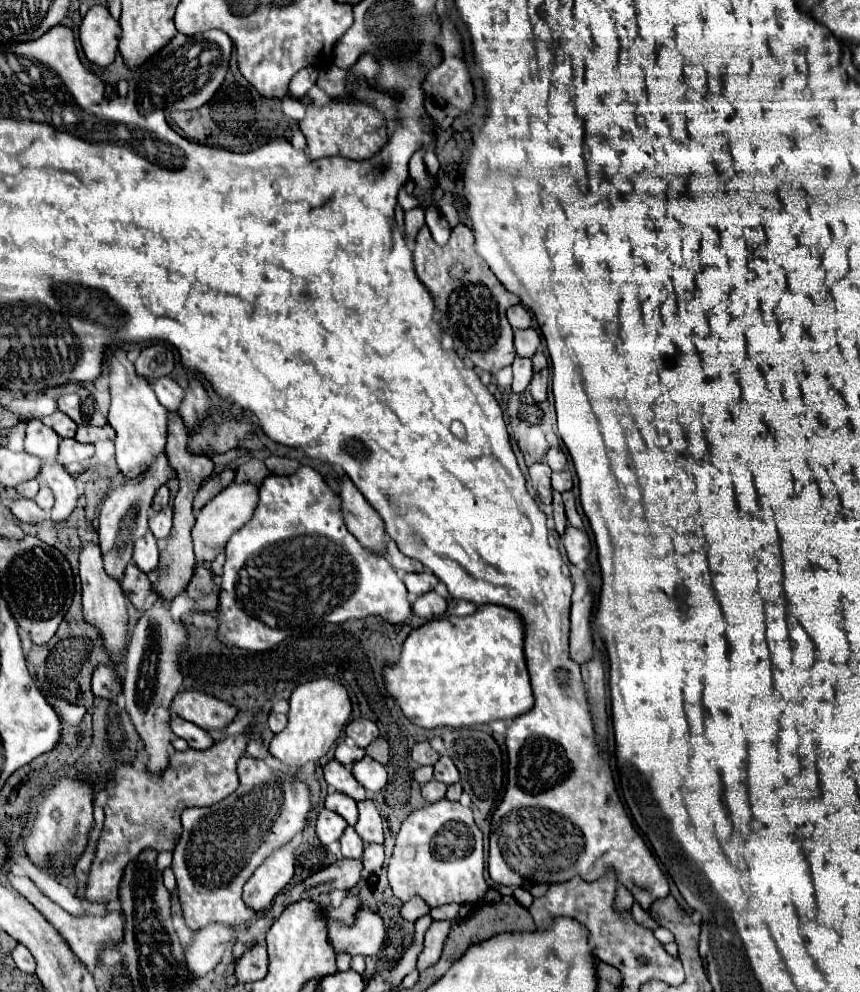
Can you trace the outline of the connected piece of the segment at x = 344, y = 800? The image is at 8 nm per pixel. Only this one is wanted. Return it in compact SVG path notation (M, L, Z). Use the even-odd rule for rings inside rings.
M331 791L325 799L325 807L339 813L349 825L355 825L357 823L357 803L355 799L347 797L345 793L339 793L339 791Z

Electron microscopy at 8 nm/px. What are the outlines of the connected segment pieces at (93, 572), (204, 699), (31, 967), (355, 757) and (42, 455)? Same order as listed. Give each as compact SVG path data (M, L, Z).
M81 543L79 565L79 575L83 583L83 615L87 621L95 623L95 627L101 627L99 633L103 635L105 647L113 655L113 659L121 659L127 645L127 609L121 583L105 573L101 549L95 543Z
M199 691L179 693L171 703L171 711L175 711L181 719L203 727L205 731L221 731L237 715L237 709L233 705L227 705L225 701L219 701L217 697Z
M17 945L11 955L13 955L13 961L15 961L17 969L21 969L23 973L35 975L35 967L37 967L37 965L35 965L35 959L33 959L33 955L31 955L31 951L29 951L27 947Z
M341 743L341 745L335 749L335 759L337 759L341 765L345 765L347 769L351 769L353 763L357 763L357 761L363 759L363 757L365 757L365 749L361 749L361 747L349 747L349 745Z
M29 419L27 421L27 437L25 437L25 451L39 457L41 461L55 461L59 451L61 437L51 431L43 421Z

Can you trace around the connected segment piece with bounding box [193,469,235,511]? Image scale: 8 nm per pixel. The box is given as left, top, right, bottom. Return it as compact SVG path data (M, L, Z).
M225 469L225 471L221 471L221 473L215 473L215 475L211 475L209 479L205 479L203 485L199 487L195 499L193 499L193 509L199 511L199 509L201 509L207 501L211 501L221 489L225 489L233 479L235 479L235 471L233 471L233 469Z

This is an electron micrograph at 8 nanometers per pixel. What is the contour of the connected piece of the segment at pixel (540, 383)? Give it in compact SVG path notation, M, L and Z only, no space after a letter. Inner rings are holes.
M543 369L543 371L533 375L533 381L531 381L529 389L531 389L531 395L541 403L541 401L547 399L547 387L549 387L549 371Z

